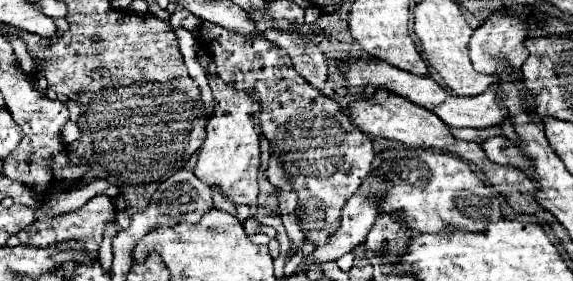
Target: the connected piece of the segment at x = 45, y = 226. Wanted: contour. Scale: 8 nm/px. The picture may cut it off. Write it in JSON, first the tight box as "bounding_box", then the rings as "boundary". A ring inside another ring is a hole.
{"bounding_box":[17,194,117,264],"boundary":[[[97,194],[83,208],[79,208],[75,212],[67,212],[67,214],[61,214],[61,216],[55,216],[55,218],[39,218],[31,226],[19,230],[17,238],[25,246],[53,250],[55,262],[75,260],[75,262],[85,262],[87,264],[87,258],[99,256],[99,246],[101,246],[103,232],[105,232],[107,224],[115,224],[117,226],[115,214],[117,214],[117,210],[115,210],[113,200],[107,194]],[[69,240],[77,240],[83,246],[83,250],[61,250],[61,244],[63,242],[69,242]]]}

